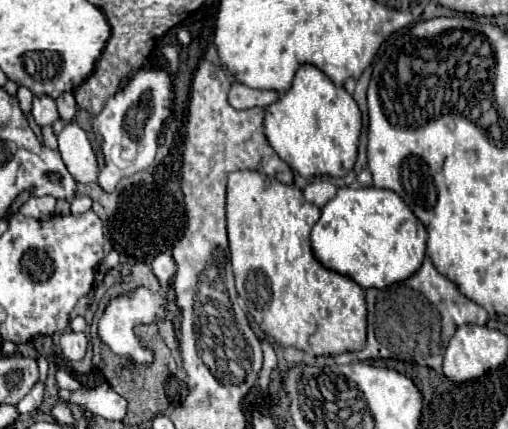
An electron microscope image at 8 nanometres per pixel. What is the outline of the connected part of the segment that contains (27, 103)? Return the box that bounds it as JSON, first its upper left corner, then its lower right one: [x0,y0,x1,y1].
[18,86,34,114]

